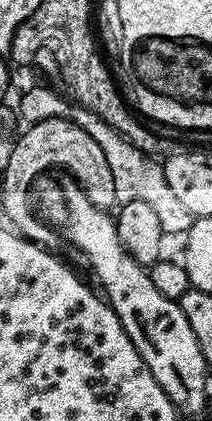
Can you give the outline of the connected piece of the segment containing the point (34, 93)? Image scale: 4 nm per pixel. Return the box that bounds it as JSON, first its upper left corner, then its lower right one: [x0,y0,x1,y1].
[18,85,196,233]

